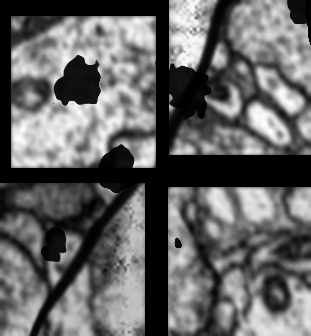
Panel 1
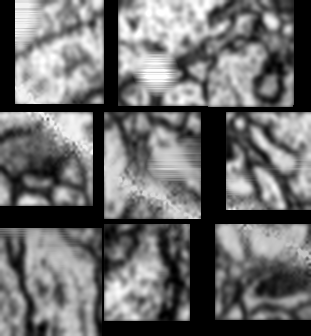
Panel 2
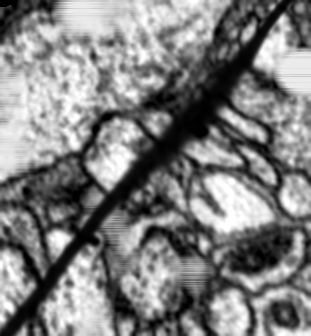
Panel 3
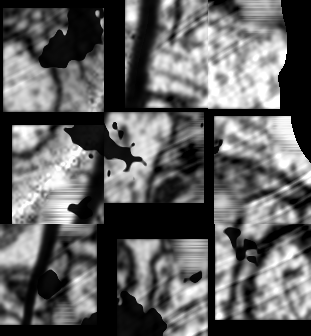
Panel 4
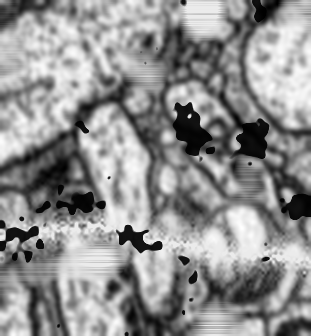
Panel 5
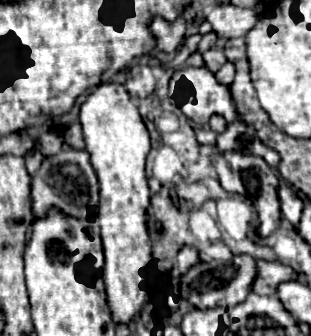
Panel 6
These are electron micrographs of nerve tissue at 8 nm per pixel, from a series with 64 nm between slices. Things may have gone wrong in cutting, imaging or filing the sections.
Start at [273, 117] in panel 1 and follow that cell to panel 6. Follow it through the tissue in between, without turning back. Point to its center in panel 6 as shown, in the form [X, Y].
[292, 206]

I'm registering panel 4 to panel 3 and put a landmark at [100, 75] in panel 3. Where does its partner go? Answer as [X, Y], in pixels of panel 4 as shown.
[171, 52]

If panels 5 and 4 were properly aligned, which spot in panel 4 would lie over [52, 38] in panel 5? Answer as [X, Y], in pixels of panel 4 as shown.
[200, 32]

